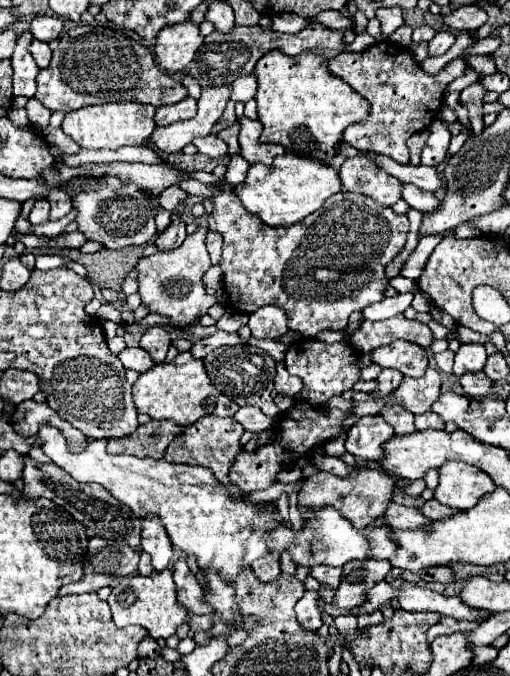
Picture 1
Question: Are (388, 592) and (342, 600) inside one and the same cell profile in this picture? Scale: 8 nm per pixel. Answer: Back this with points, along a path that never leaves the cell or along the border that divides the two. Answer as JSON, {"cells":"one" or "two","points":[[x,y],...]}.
{"cells":"two","points":[[358,609],[367,604],[367,594],[371,592],[371,590],[375,588],[377,584],[380,584],[380,581],[384,580]]}

